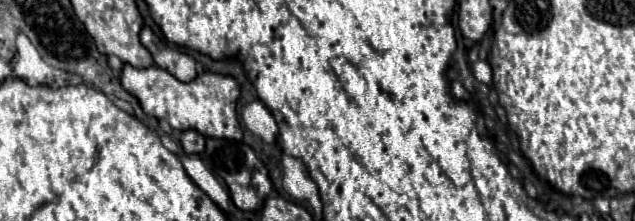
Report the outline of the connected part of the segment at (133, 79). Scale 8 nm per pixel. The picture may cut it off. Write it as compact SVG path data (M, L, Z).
M130 64L122 66L122 86L138 100L140 108L158 120L168 120L174 130L188 130L194 128L202 136L212 138L230 138L242 140L244 132L238 118L238 98L240 98L240 84L236 78L226 74L216 74L204 70L190 82L180 82L170 72L150 66L150 68L134 68Z

